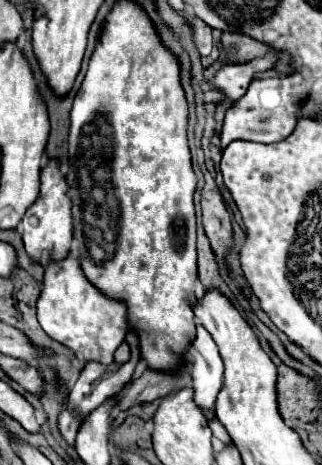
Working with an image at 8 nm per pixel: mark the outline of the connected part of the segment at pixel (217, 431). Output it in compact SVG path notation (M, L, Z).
M216 417L208 423L214 437L219 438L225 445L231 445L233 443L227 430Z

